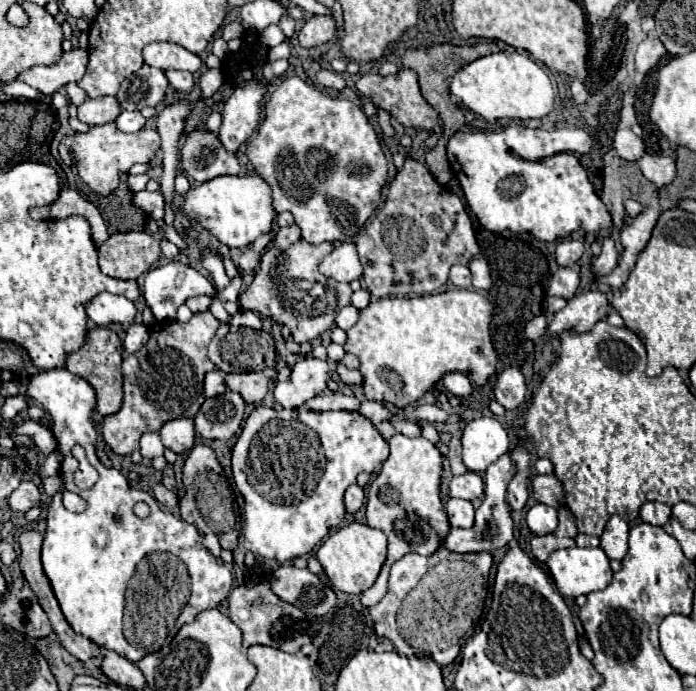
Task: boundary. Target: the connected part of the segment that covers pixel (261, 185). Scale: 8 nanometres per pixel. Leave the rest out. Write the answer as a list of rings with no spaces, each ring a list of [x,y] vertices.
[[[255,172],[245,176],[219,176],[215,180],[193,186],[185,194],[181,212],[197,220],[229,248],[247,248],[255,242],[255,238],[271,230],[277,216],[271,204],[271,190]]]

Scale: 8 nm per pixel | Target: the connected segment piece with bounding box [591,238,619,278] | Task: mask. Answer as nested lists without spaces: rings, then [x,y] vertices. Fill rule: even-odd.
[[[603,238],[603,250],[601,254],[595,258],[595,264],[593,264],[593,270],[591,270],[591,278],[595,278],[597,274],[609,274],[615,266],[617,266],[617,248],[615,248],[615,240],[613,238]]]

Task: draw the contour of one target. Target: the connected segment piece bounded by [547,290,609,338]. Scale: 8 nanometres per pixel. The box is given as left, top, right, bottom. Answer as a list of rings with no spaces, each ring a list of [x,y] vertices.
[[[589,290],[583,294],[573,296],[563,310],[553,314],[553,320],[549,322],[549,334],[551,338],[559,338],[565,330],[575,332],[589,332],[595,322],[599,322],[609,308],[609,298],[601,290]]]

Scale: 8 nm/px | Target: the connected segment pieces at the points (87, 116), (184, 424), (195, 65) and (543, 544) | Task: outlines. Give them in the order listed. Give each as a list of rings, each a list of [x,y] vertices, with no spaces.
[[[101,96],[101,98],[87,98],[77,108],[77,118],[89,126],[99,126],[113,122],[119,116],[121,108],[115,96]]]
[[[189,418],[171,420],[171,422],[163,424],[163,428],[159,430],[159,436],[161,436],[161,442],[165,448],[173,450],[175,454],[183,454],[183,452],[191,450],[193,442],[195,442],[193,420],[189,420]]]
[[[151,42],[143,48],[143,60],[149,66],[167,70],[187,70],[187,72],[197,72],[201,68],[201,60],[197,54],[187,52],[185,48],[171,44],[171,42]]]
[[[555,534],[533,536],[533,540],[531,540],[531,554],[539,562],[547,562],[551,552],[555,552],[559,548],[571,548],[571,546],[575,546],[575,540],[571,540],[571,538],[559,538]]]

